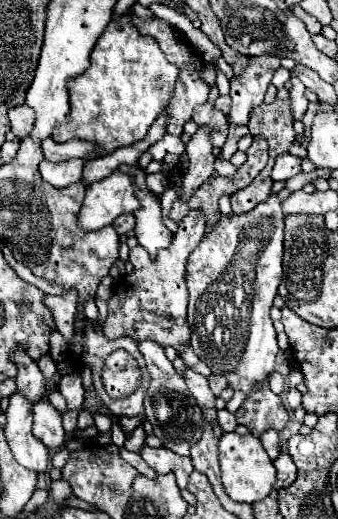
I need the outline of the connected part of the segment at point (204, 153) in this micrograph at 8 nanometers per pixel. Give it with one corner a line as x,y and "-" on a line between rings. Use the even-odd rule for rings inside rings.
199,125
191,141
187,143
187,157
189,157
189,171
183,179
185,197
189,197
203,181
213,175
213,143
211,143
213,129
207,125

